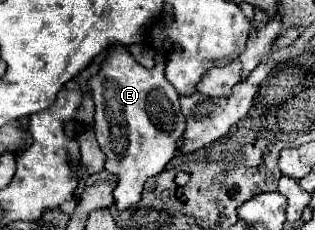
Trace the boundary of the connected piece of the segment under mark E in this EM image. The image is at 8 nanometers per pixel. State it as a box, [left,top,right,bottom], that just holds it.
[89,45,185,213]

